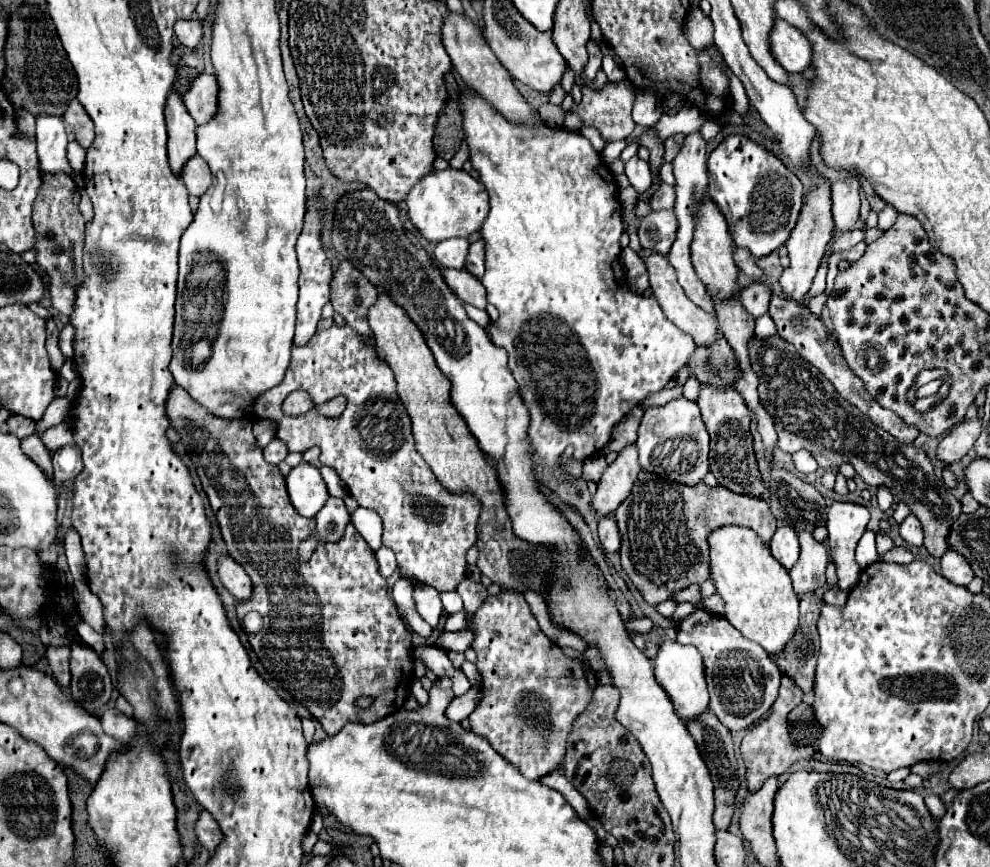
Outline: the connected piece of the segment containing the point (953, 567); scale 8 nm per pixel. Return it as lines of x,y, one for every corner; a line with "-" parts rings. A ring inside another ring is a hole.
947,550
947,554
941,556
941,576
957,586
967,586
973,580
973,570
961,554
955,554
953,550

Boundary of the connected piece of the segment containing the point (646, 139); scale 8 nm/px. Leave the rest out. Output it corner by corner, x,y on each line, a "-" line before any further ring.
648,129
642,135
635,138
632,142
639,142
640,146
644,146
650,151
650,170
652,177
657,177
664,155
664,145
657,138
657,133
654,130

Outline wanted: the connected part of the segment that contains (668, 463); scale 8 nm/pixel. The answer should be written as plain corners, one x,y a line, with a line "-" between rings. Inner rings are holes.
685,396
675,398
663,406
653,406
645,410
639,426
637,448
641,468
655,472
671,482
695,486
709,472
709,434
703,426
697,402
687,400

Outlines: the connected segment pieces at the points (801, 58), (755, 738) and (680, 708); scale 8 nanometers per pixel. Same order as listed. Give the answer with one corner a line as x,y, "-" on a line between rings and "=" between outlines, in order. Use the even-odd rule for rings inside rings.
775,18
771,50
781,66
791,74
801,74
807,66
811,66
813,60
813,46
807,36
781,18
=
785,676
781,678
779,693
773,708
771,708
771,714
757,726
749,728
743,742
741,742
741,756
745,760
745,766
747,766
747,788
751,792
759,790
763,786
763,782
771,776
781,776
785,774
795,762
803,760
803,758
812,758
816,752
814,746
795,746
789,738
789,712
799,706
803,700
803,690
795,684
793,678
=
665,640
659,646
659,654
653,658
655,666
655,678
659,678
661,686
671,694
671,700
675,704
675,710
683,722
697,720
703,716
709,708
709,694
705,684
705,670
703,670
703,658
695,646
683,646
675,640

